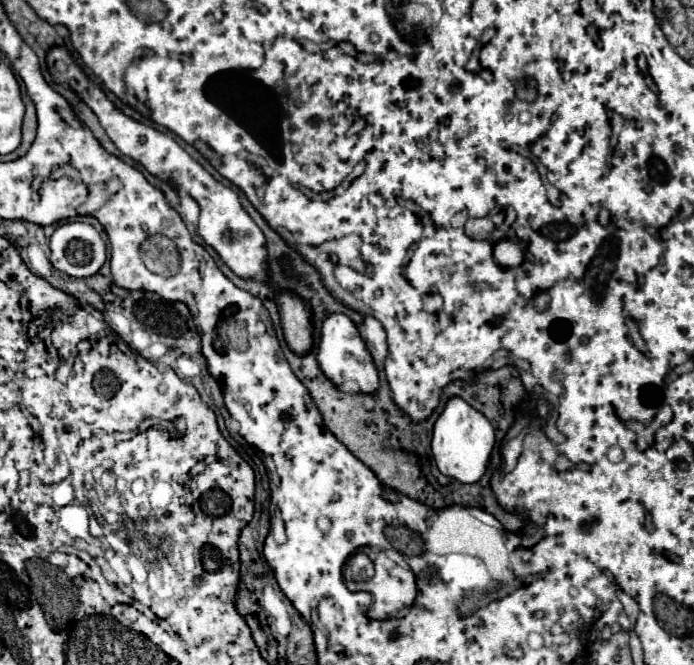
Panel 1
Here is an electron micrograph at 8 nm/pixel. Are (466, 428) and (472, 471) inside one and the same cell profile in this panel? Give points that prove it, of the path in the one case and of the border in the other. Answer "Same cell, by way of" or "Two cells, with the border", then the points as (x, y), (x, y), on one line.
Same cell, by way of (460, 449)

